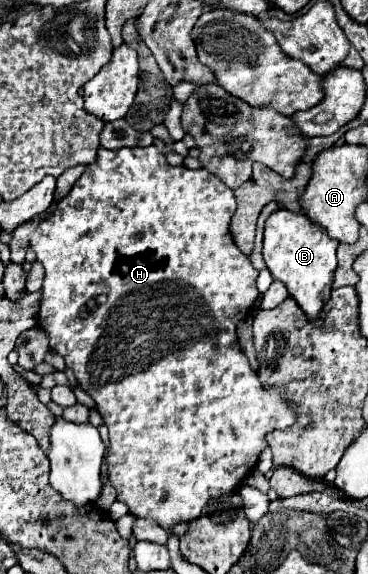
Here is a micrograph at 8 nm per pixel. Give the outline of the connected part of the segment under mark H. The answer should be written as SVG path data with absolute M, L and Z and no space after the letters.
M100 147L98 159L88 165L82 177L74 183L70 193L58 203L52 217L44 219L30 237L30 245L36 251L36 261L46 269L44 277L44 297L40 305L38 323L50 339L50 349L60 353L66 365L74 371L80 387L96 401L108 431L110 431L110 449L108 449L108 479L110 485L118 491L118 501L130 507L130 513L142 519L154 519L162 529L170 531L176 523L188 523L196 519L202 507L210 497L220 497L238 489L244 477L254 469L258 455L268 447L266 433L290 427L296 421L296 409L286 397L286 391L272 389L268 391L266 383L250 369L246 355L240 351L236 339L236 323L242 321L250 307L256 303L260 291L256 289L258 271L252 267L250 259L236 247L230 235L230 219L236 211L234 191L228 189L214 173L206 169L188 169L172 167L164 155L154 147L124 147L110 151Z

